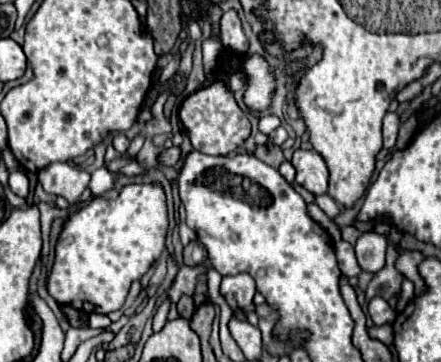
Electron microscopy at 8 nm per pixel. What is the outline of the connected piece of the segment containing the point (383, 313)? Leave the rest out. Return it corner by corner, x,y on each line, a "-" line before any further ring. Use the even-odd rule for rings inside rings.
376,296
376,298
370,300
370,304
368,304
368,314
372,316
372,322
374,322
376,326
388,324
388,322
392,322
394,316
396,316
396,312
390,308
390,304
388,304
384,298
380,298
380,296

